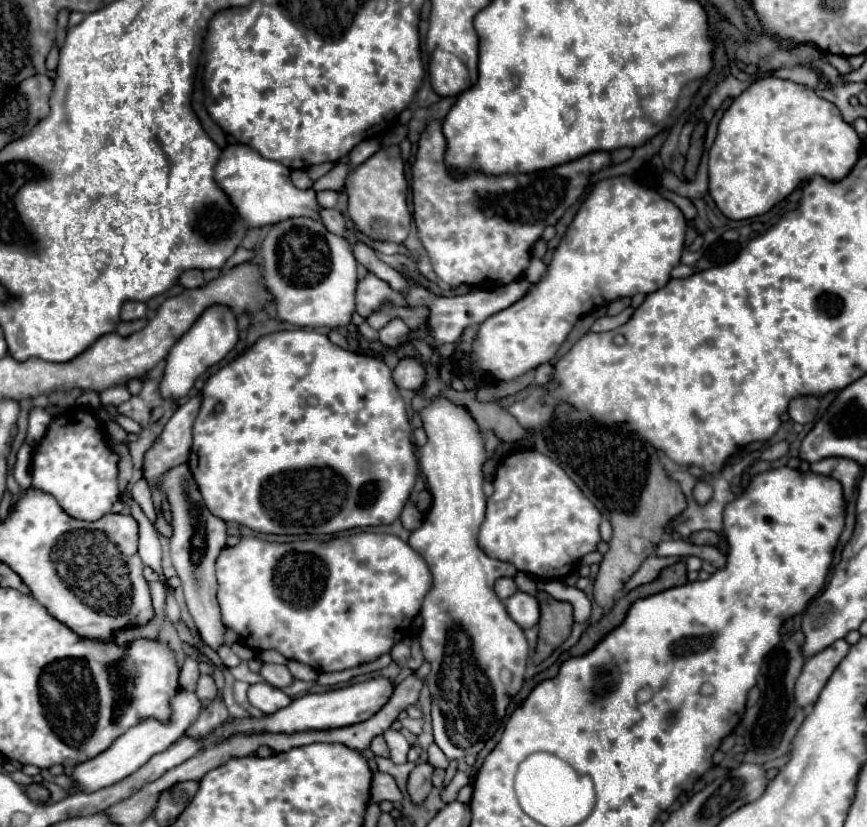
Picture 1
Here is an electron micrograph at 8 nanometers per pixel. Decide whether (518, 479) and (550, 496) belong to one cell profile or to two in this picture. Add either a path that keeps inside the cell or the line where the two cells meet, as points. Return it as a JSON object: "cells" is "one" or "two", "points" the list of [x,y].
{"cells":"one","points":[[535,487]]}

